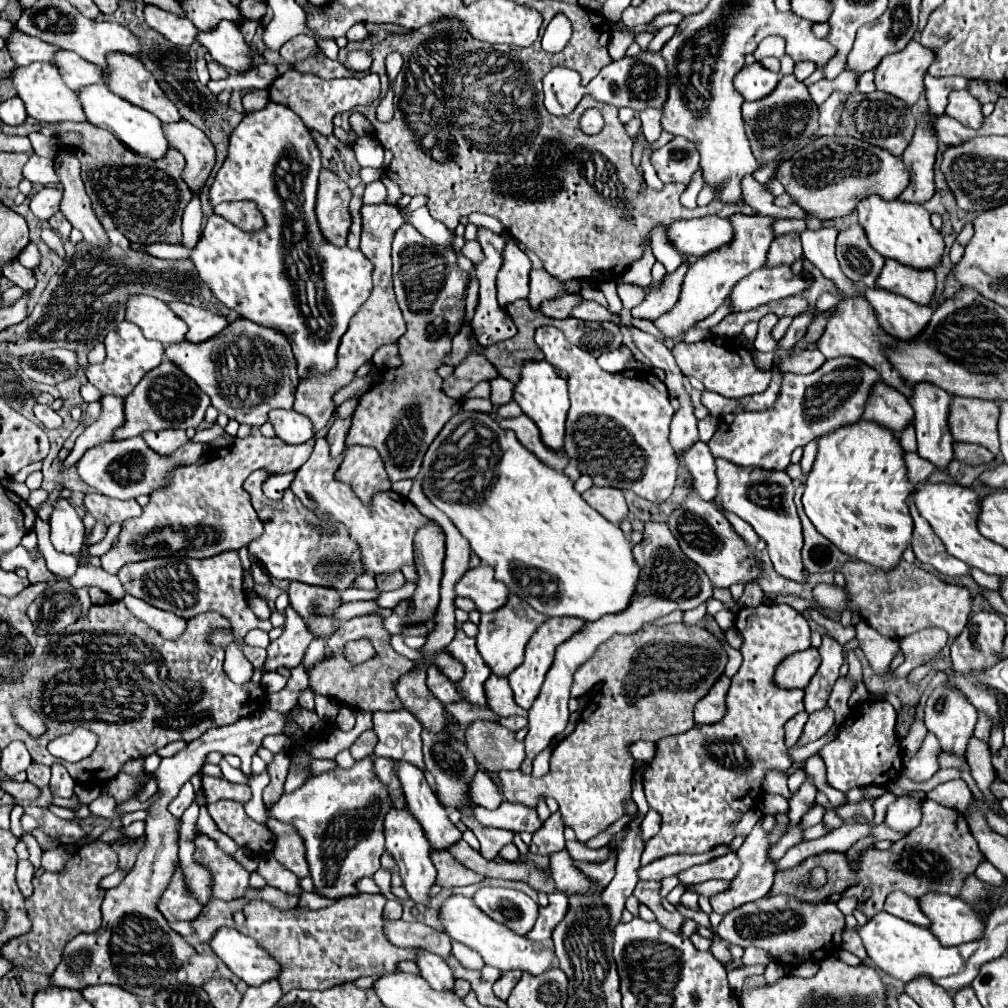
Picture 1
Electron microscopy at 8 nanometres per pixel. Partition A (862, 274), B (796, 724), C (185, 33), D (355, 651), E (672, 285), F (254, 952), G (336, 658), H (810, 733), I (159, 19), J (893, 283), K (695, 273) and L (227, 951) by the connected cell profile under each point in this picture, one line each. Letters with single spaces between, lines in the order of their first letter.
A
B
C I
D
E
F L
G
H
J
K

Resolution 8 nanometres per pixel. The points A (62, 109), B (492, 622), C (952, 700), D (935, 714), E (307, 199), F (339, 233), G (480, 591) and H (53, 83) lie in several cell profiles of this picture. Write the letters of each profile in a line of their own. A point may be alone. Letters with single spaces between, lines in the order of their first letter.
A H
B
C D
E
F
G

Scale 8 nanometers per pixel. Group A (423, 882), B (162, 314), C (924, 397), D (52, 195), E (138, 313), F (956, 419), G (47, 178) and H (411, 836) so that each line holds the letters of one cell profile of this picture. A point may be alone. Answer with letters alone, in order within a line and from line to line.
A H
B E
C
D
F
G

